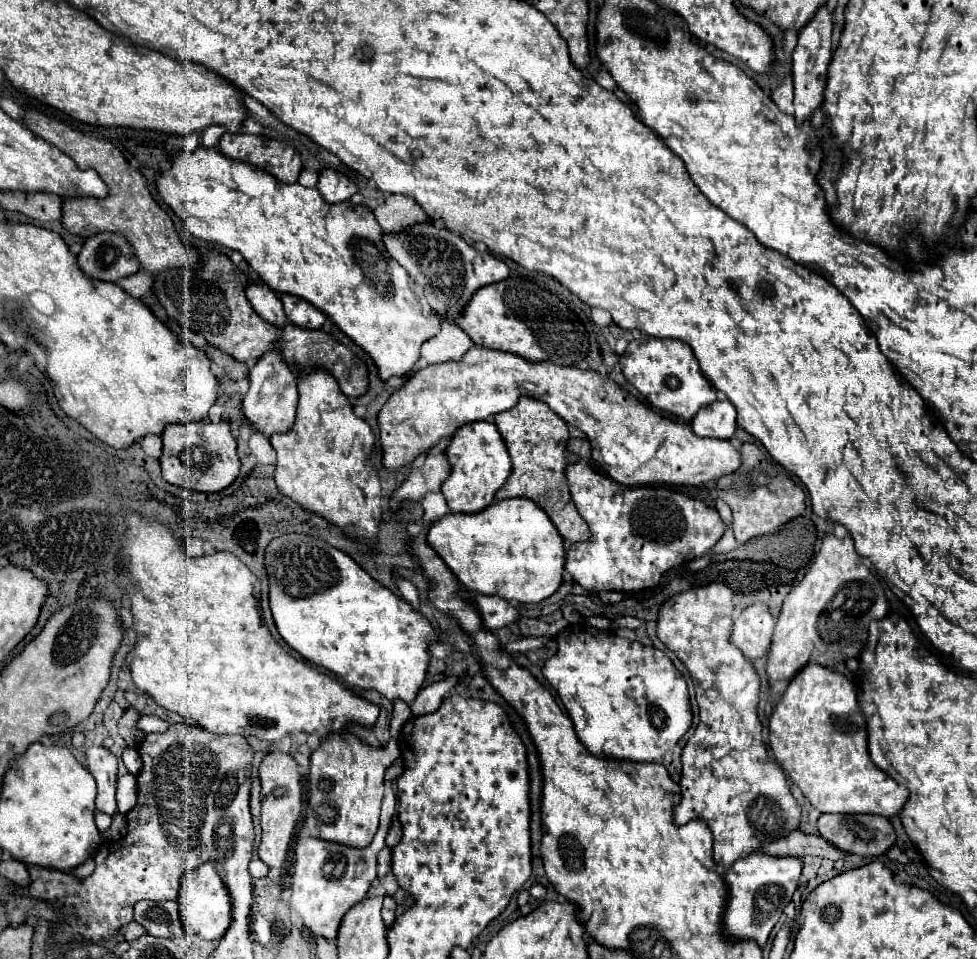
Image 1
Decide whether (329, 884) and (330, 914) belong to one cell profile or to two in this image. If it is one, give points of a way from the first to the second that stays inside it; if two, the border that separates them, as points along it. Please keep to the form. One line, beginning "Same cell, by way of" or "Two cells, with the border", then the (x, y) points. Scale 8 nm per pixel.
Same cell, by way of (329, 899)

